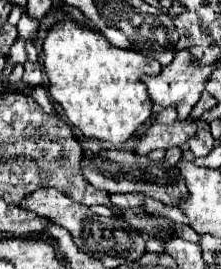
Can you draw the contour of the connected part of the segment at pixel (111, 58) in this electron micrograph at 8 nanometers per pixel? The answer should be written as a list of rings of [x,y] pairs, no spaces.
[[[63,19],[49,29],[43,53],[51,97],[63,107],[67,119],[85,137],[109,141],[115,147],[121,147],[125,141],[135,137],[139,127],[149,123],[153,103],[141,77],[155,75],[151,73],[157,69],[153,59],[119,49],[101,33],[79,27],[69,19]]]

